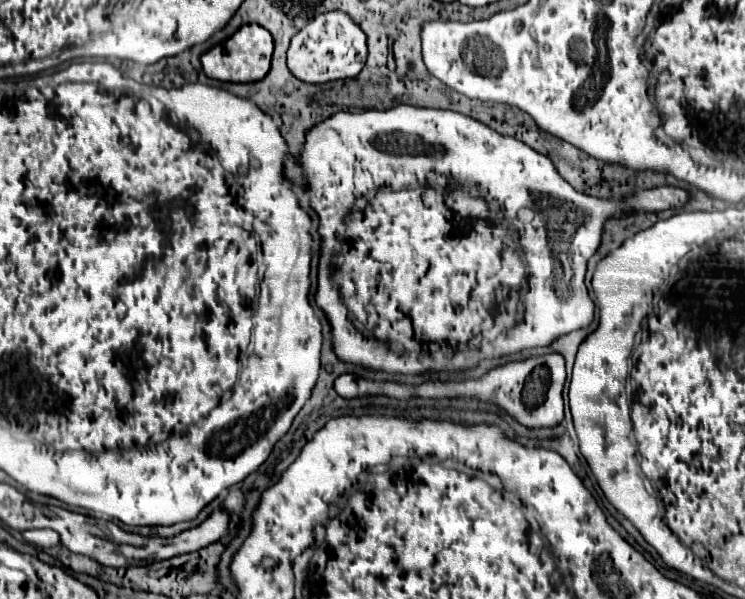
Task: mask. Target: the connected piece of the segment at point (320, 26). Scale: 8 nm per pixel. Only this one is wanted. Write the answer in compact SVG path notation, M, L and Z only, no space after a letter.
M334 10L316 16L292 38L288 48L288 68L302 82L322 84L330 80L356 78L362 66L366 64L366 56L368 56L366 34L346 12Z

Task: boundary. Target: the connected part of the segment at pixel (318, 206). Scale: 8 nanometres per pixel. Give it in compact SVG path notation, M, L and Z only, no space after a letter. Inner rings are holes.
M396 104L388 110L364 110L364 112L338 112L318 124L314 124L314 128L310 128L310 132L306 132L306 140L304 140L304 148L300 152L300 158L298 158L298 164L300 168L306 172L306 178L308 178L308 198L310 198L310 206L312 210L318 214L320 218L320 224L318 224L318 234L322 238L320 242L320 264L318 264L318 290L316 290L316 304L320 306L320 310L326 314L328 322L330 322L330 328L332 328L332 346L334 346L334 354L338 356L340 362L350 362L350 364L356 364L356 366L362 366L362 368L370 368L370 370L382 370L382 372L390 372L390 374L422 374L422 372L454 372L454 370L470 370L474 368L480 360L492 360L492 358L500 358L500 356L506 356L506 354L514 354L514 352L520 352L520 350L530 350L530 348L538 348L538 346L550 346L556 338L562 328L562 336L564 332L570 334L578 328L586 328L592 324L594 320L594 302L590 300L588 296L588 290L586 290L586 284L584 284L584 274L586 274L586 262L590 256L594 256L594 252L598 250L600 242L602 242L602 232L604 232L604 222L608 218L614 218L614 216L620 216L620 214L628 214L628 212L660 212L660 210L668 210L668 208L682 208L688 200L688 192L682 190L682 188L672 188L672 186L662 186L662 188L652 188L652 190L638 190L634 192L632 196L626 196L626 198L616 198L616 200L602 200L602 198L594 198L594 196L586 196L578 190L574 190L560 174L558 170L554 168L554 162L548 158L548 156L542 156L540 152L534 152L528 144L516 140L514 136L504 136L492 128L488 128L486 124L470 118L470 116L464 116L460 112L452 112L452 110L438 110L438 108L422 108L422 106L412 106L412 104ZM520 208L534 208L538 212L538 216L534 216L534 220L530 224L520 224L516 220L516 214ZM520 298L522 298L522 306L524 306L524 314L526 318L518 318L518 308L520 308ZM498 316L504 318L502 326L498 326ZM356 322L360 322L364 326L364 334L360 334L360 330L356 328Z

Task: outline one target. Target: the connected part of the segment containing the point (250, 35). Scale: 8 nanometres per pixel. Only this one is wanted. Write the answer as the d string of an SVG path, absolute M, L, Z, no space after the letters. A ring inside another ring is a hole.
M246 24L240 26L226 42L216 44L208 52L202 54L202 68L206 76L224 80L224 82L256 82L262 80L270 70L270 58L272 58L272 36L268 30L264 30L258 24Z

